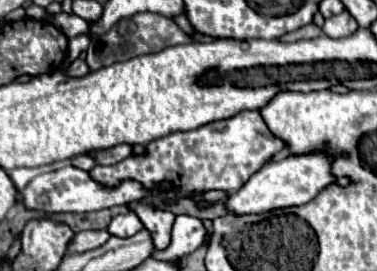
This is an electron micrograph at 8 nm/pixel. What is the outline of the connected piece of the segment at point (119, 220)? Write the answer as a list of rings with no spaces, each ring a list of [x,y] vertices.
[[[127,211],[127,213],[121,213],[121,215],[115,215],[107,227],[107,231],[111,235],[117,235],[117,237],[127,237],[127,235],[135,235],[135,231],[141,231],[143,229],[143,223],[141,219],[137,217],[137,213],[133,211]]]

